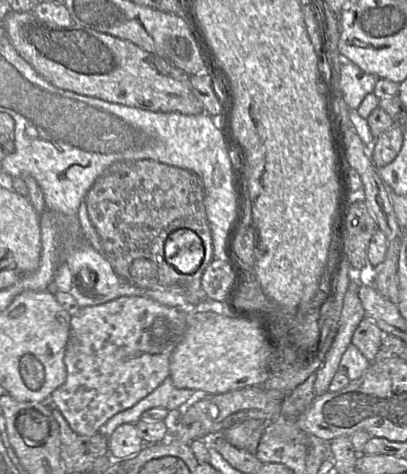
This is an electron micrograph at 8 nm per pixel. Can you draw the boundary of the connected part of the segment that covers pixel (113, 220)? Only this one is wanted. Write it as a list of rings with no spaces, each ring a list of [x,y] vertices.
[[[141,160],[128,165],[123,174],[100,176],[86,193],[83,204],[100,238],[103,254],[118,276],[128,279],[133,260],[146,258],[156,264],[159,283],[173,285],[182,278],[164,258],[164,243],[173,231],[187,228],[198,234],[205,248],[201,268],[207,268],[214,259],[204,195],[202,181],[194,172],[153,160]]]

